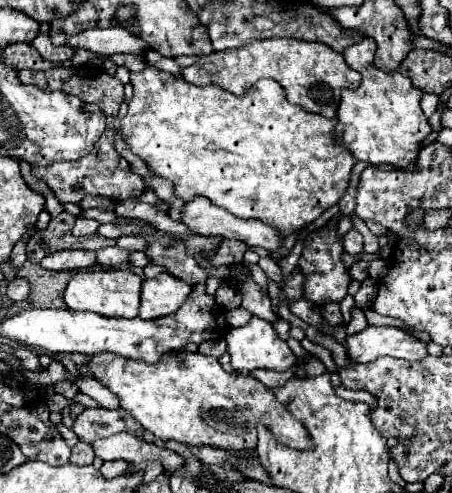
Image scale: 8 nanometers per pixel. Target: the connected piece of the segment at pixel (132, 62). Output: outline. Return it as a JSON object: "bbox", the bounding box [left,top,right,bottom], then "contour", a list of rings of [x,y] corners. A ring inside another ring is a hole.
{"bbox":[111,54,147,72],"contour":[[[115,54],[111,58],[113,58],[113,62],[117,66],[125,66],[129,72],[141,72],[147,66],[145,58],[143,56],[135,56],[135,54]]]}

